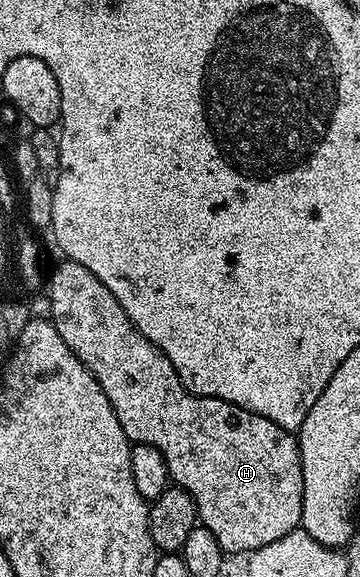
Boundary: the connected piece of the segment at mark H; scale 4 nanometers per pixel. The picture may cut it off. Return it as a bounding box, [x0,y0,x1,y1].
[46,258,302,554]

